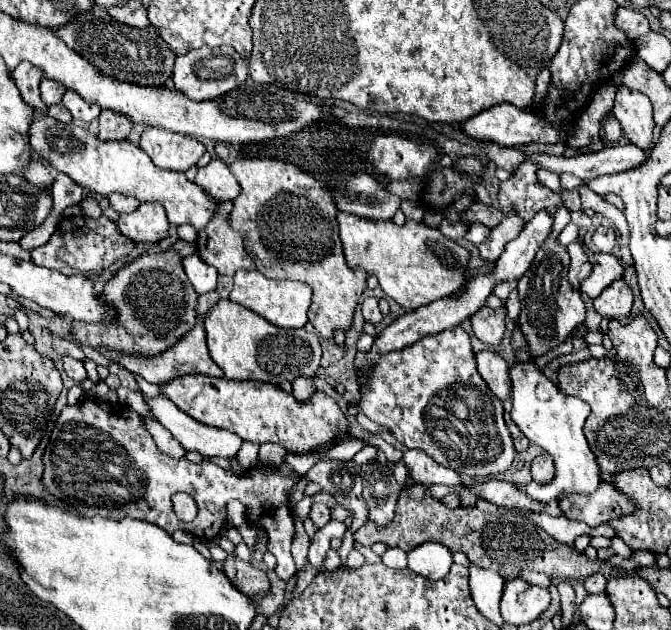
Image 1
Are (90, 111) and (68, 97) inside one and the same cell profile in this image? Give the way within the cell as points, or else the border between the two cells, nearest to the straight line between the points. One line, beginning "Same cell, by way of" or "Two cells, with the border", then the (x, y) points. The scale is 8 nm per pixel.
Same cell, by way of (89, 113), (85, 108)

